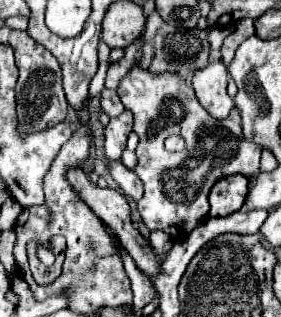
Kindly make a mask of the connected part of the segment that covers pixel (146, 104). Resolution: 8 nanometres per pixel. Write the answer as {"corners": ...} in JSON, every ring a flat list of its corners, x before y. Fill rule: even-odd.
{"corners":[[136,58,136,64,118,86,122,104,134,114,134,132,140,136,136,148,138,166,134,172,144,182,146,193,137,202,137,209,148,230,164,230,178,240,204,222,210,210,208,194,220,178,232,174,254,178,258,174,262,146,242,136,240,112,236,108,228,118,216,120,202,108,192,84,182,80,176,72,154,74,142,70,138,62,140,58],[202,130,204,142,200,142,198,148,198,134,202,136],[170,134,180,134,186,142,186,150,166,152,164,138]]}

